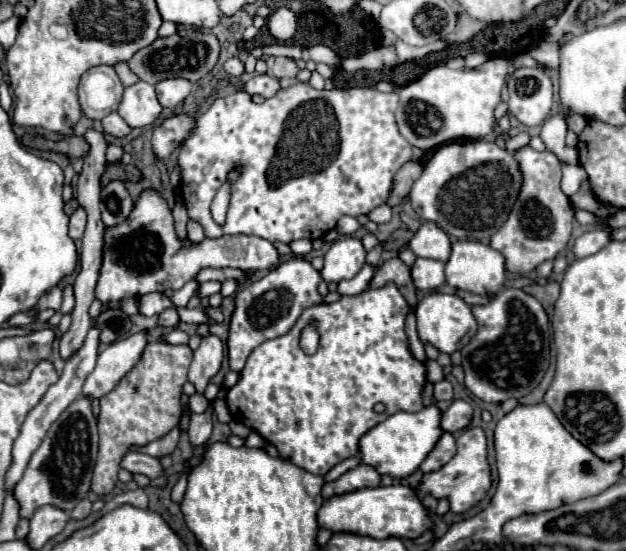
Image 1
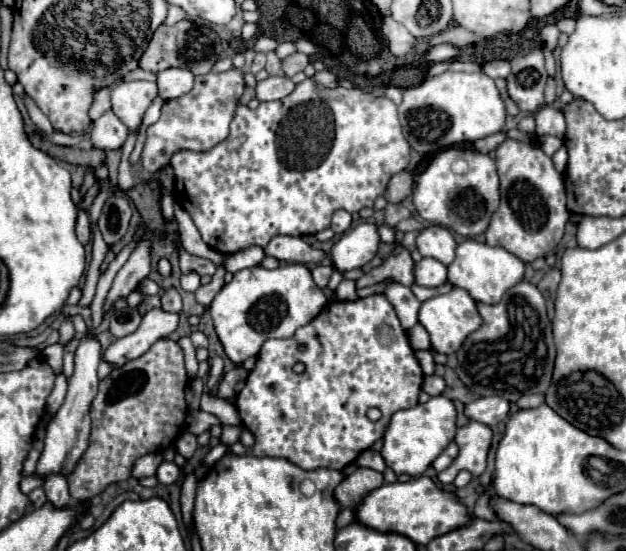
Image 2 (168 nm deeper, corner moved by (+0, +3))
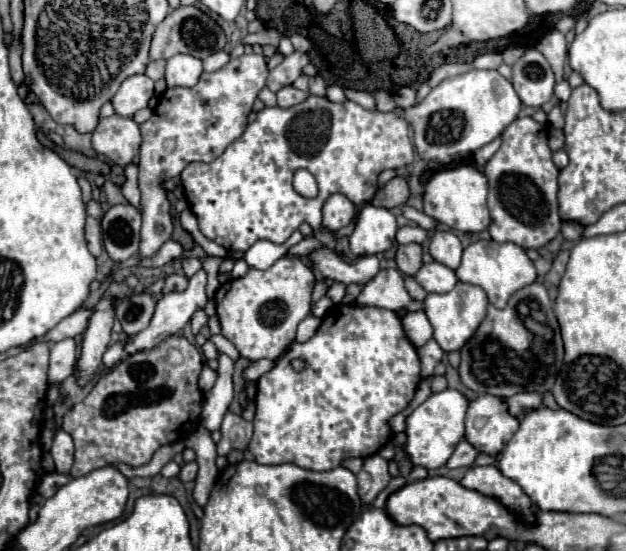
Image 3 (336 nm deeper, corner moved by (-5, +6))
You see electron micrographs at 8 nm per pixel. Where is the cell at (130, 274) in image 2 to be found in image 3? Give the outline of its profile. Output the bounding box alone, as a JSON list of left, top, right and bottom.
[138,52,268,258]

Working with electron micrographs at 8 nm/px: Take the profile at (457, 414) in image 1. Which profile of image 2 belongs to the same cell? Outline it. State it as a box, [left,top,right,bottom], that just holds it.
[465,397,509,427]

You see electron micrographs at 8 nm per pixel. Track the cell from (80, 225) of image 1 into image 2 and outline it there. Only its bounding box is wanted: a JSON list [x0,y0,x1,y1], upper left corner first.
[77,211,91,245]

